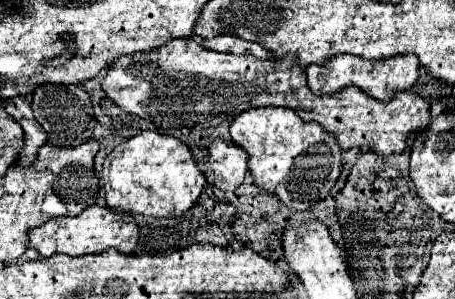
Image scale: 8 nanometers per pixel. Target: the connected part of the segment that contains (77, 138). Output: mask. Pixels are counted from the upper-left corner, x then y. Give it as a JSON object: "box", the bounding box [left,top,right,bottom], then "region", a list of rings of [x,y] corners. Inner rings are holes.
{"box":[32,85,96,147],"region":[[[38,85],[32,93],[32,111],[36,121],[44,127],[48,143],[54,147],[74,147],[92,139],[96,125],[92,99],[80,85]]]}

